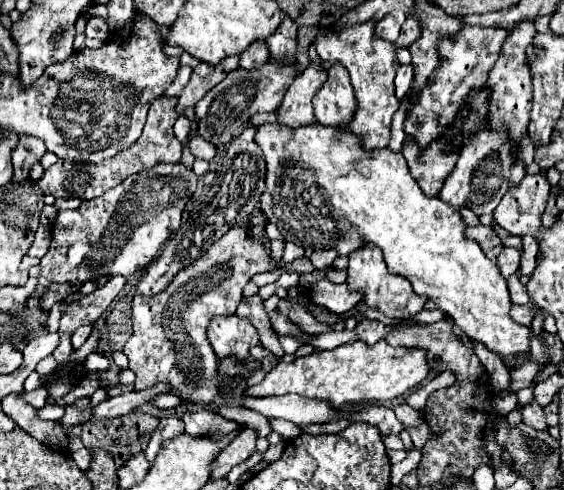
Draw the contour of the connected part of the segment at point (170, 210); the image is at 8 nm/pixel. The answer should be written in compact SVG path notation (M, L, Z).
M159 164L151 170L143 170L131 178L125 178L123 184L115 186L107 194L85 200L77 210L63 210L57 214L53 222L51 246L49 252L41 258L39 266L29 270L29 276L39 278L45 276L55 284L79 284L94 281L101 276L131 276L137 270L145 272L157 252L165 246L165 242L175 234L181 226L181 212L191 194L197 190L197 176L193 170L187 170L183 164Z

